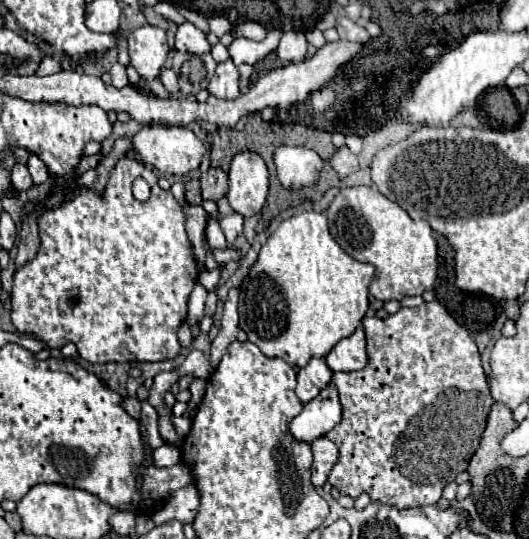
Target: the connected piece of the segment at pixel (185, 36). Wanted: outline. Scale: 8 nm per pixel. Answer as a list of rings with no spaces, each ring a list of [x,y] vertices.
[[[182,23],[178,25],[176,31],[176,51],[204,55],[210,51],[210,43],[206,35],[200,29],[196,29],[192,23]]]

